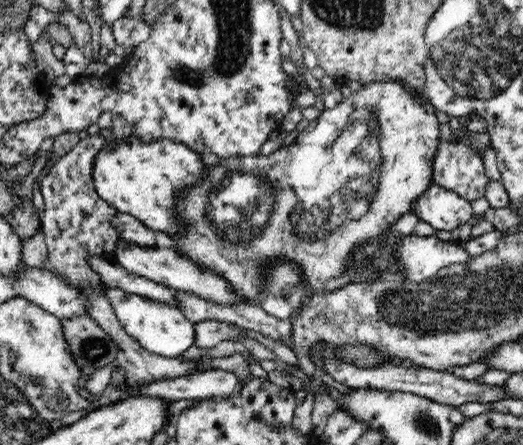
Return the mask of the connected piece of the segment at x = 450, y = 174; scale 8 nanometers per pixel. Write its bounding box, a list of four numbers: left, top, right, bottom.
[432,139,490,202]

